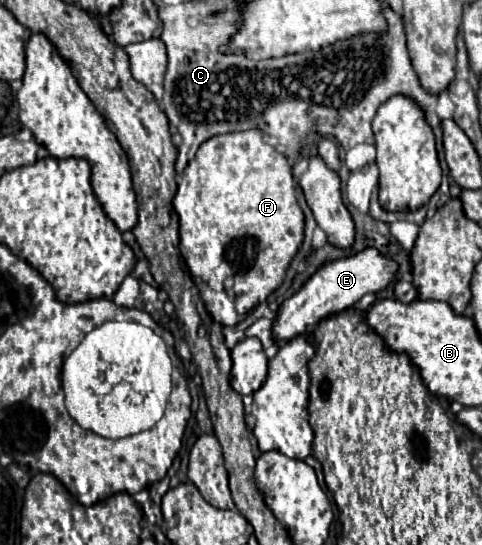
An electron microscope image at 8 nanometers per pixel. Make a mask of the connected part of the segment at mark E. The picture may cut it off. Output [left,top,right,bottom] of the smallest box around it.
[272,248,398,342]

